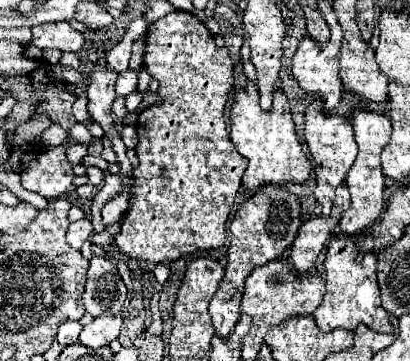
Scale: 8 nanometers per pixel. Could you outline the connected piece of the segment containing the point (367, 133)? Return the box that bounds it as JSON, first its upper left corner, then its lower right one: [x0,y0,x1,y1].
[339,108,391,234]

